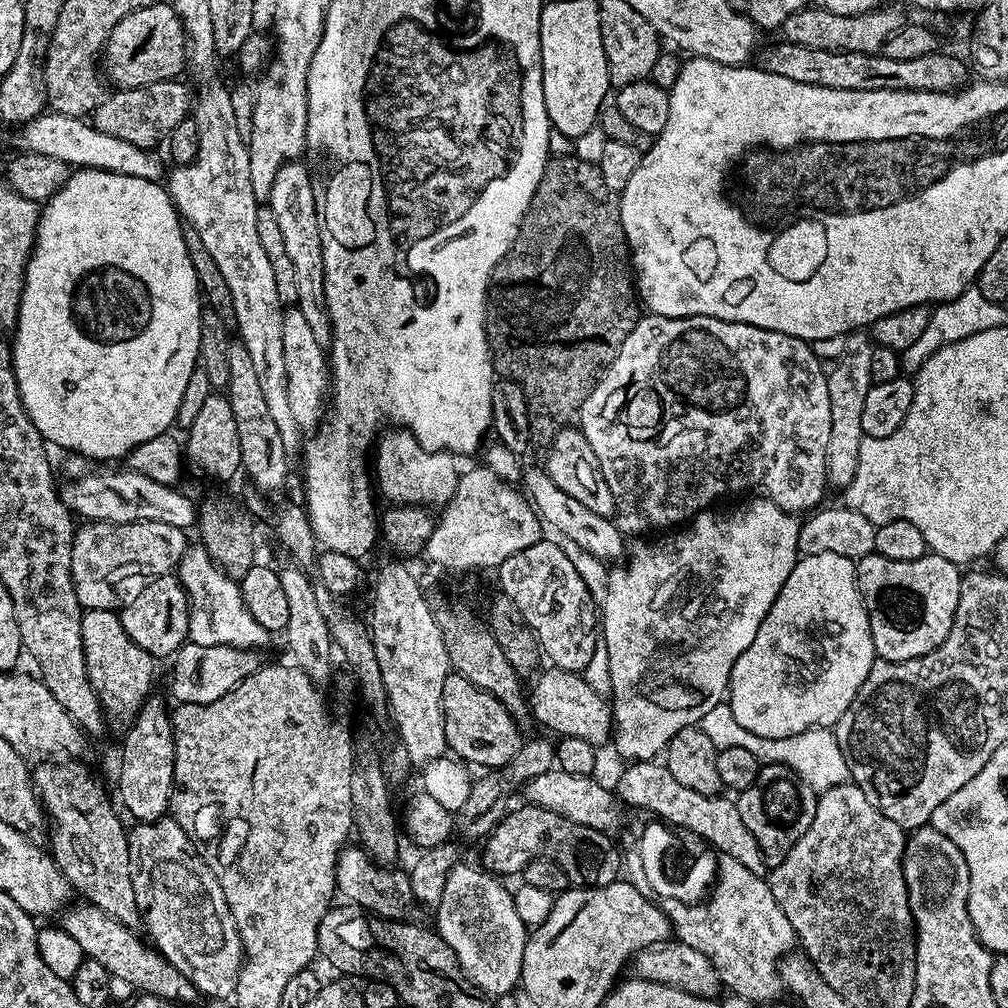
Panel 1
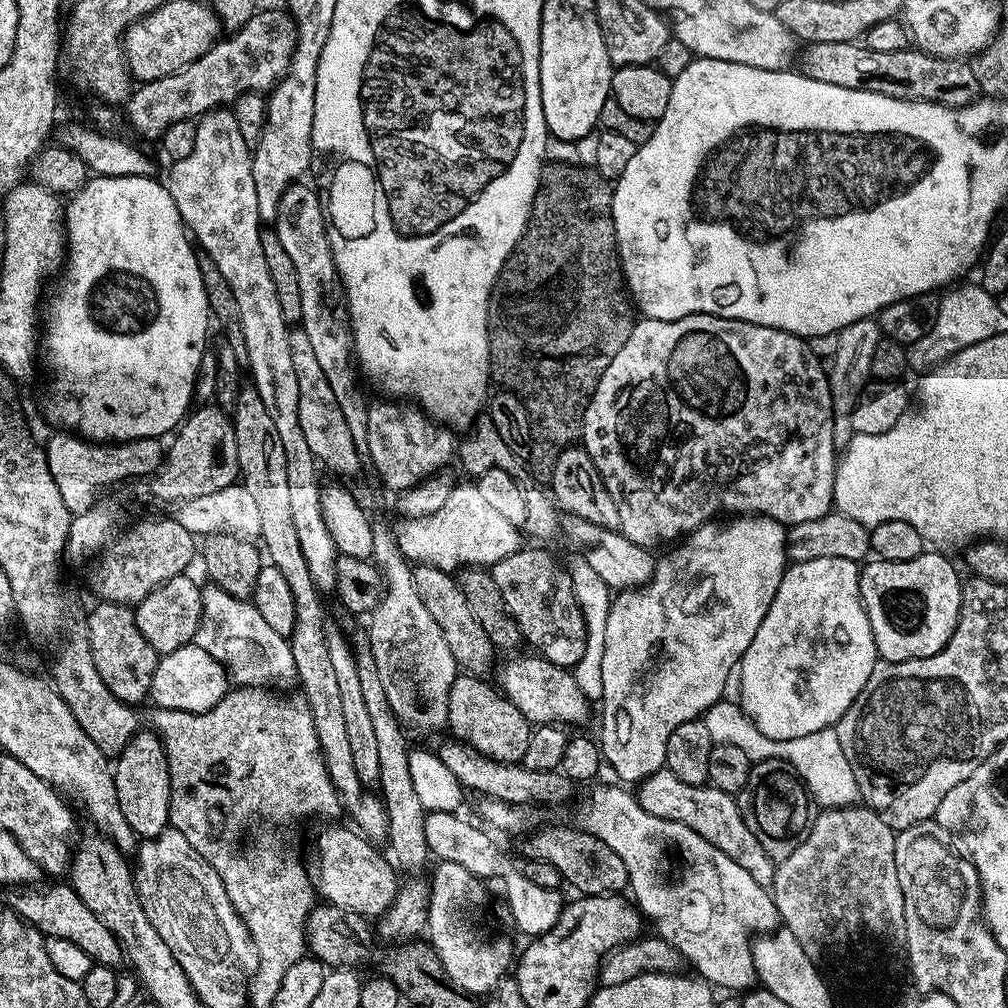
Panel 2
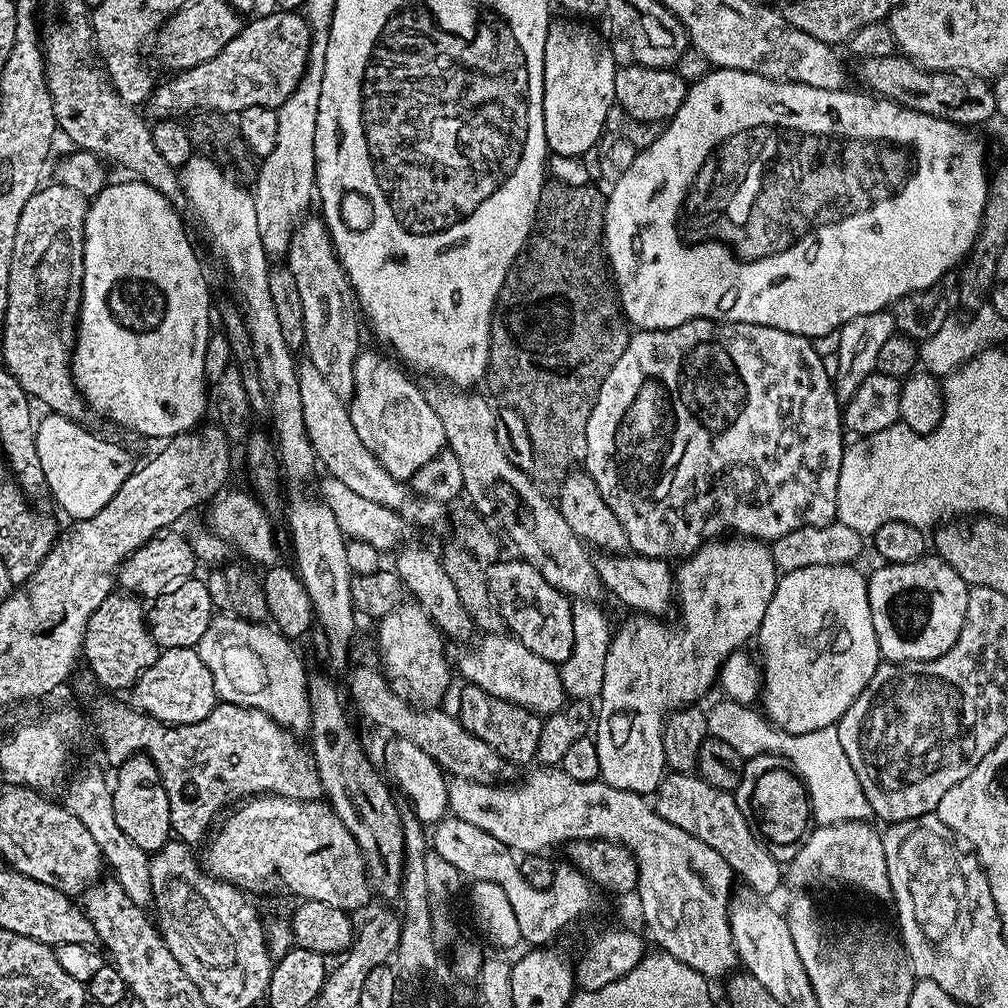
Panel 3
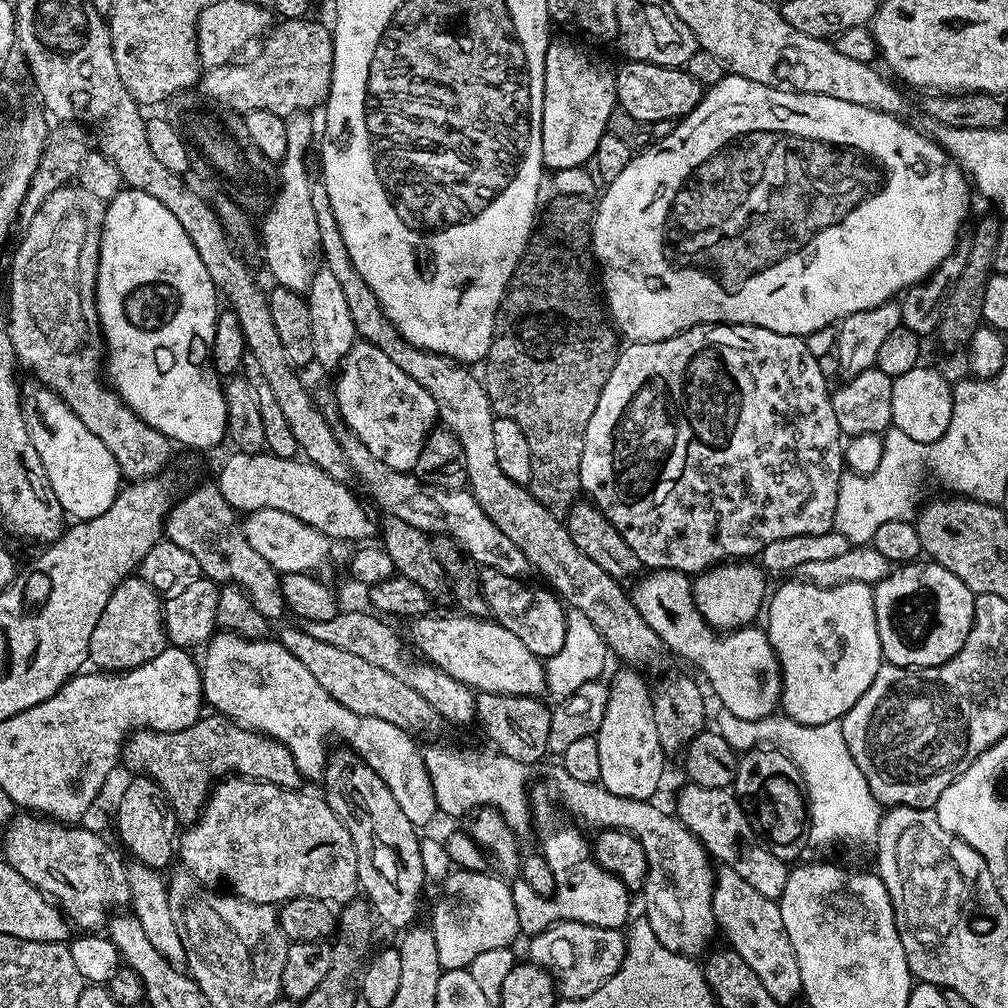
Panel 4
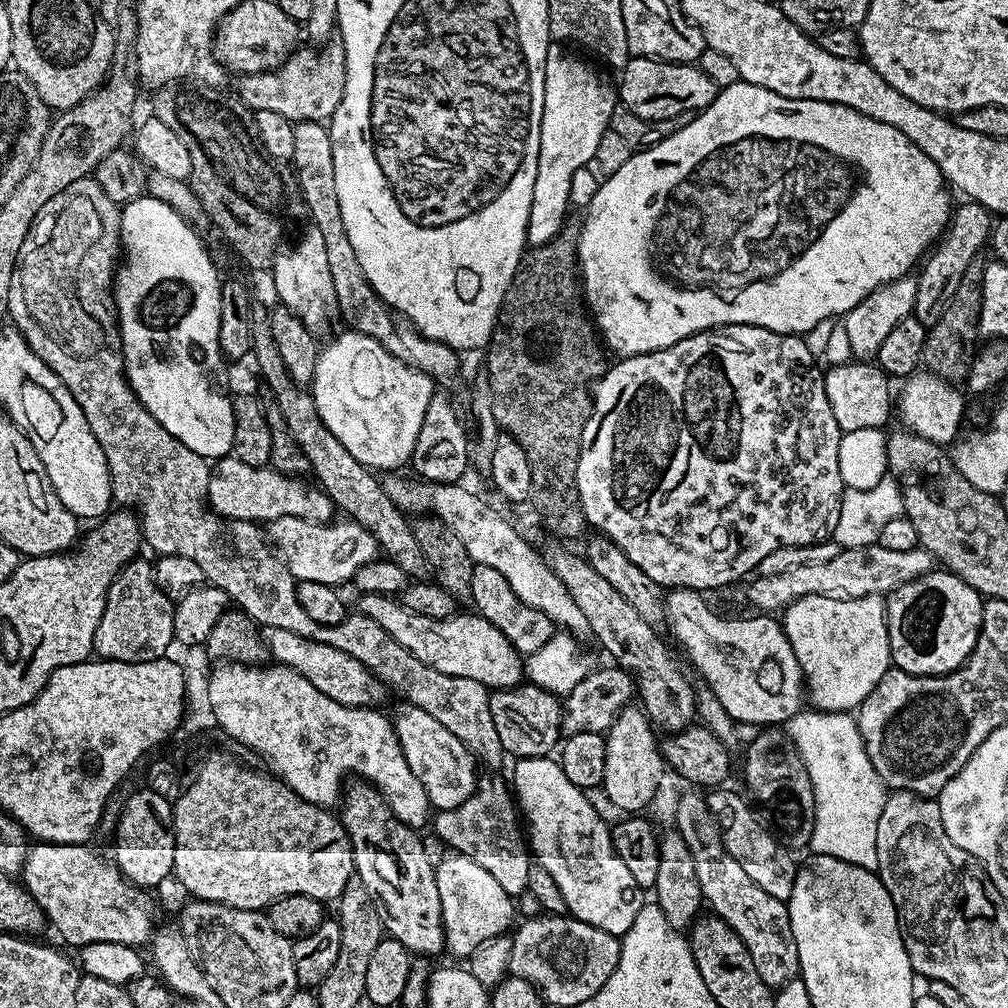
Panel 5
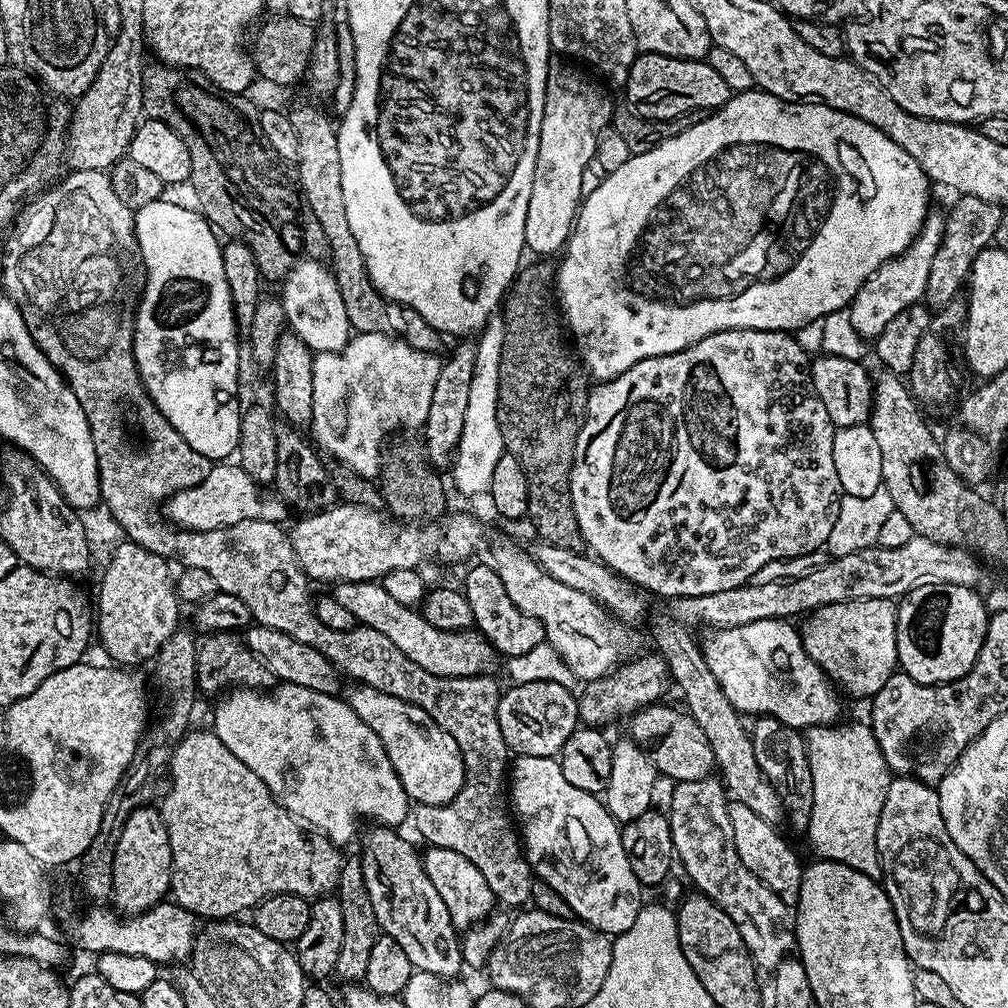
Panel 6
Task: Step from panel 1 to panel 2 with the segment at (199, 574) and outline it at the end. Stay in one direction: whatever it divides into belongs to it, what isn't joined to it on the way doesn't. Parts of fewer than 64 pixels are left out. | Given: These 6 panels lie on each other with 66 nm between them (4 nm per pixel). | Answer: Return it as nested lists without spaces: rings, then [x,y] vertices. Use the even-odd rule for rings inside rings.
[[[208,582],[200,589],[200,621],[194,641],[224,668],[236,686],[272,686],[296,680],[289,637],[277,634],[248,600],[239,600]]]

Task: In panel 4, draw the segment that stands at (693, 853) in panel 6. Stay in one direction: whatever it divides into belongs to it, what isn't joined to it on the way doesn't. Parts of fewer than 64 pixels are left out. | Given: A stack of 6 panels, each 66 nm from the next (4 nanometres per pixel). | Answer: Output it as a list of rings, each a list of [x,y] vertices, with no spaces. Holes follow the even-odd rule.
[[[721,867],[716,872],[716,889],[712,892],[712,912],[716,915],[719,931],[729,940],[731,951],[737,952],[758,974],[762,986],[782,1006],[788,1006],[795,996],[801,995],[802,974],[798,970],[798,958],[794,946],[790,946],[790,938],[786,934],[786,926],[782,926],[782,914],[777,901],[766,898],[746,882],[732,868]]]

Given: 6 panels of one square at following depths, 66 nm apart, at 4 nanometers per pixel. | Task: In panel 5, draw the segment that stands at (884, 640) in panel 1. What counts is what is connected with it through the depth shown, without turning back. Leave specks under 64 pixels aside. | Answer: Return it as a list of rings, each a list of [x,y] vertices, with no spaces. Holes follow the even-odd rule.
[[[933,570],[898,586],[888,593],[886,607],[893,665],[911,676],[945,676],[958,670],[978,642],[984,600],[953,572]]]

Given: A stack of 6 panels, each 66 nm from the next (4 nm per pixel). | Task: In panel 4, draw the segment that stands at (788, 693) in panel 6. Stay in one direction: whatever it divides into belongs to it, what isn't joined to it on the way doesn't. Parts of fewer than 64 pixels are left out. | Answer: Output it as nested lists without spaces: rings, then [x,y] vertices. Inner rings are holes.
[[[657,568],[644,575],[630,588],[638,614],[662,638],[673,657],[689,660],[712,683],[713,694],[720,699],[719,707],[744,719],[760,720],[773,715],[782,704],[784,678],[767,631],[749,626],[721,634],[702,618],[692,597],[689,573]]]

